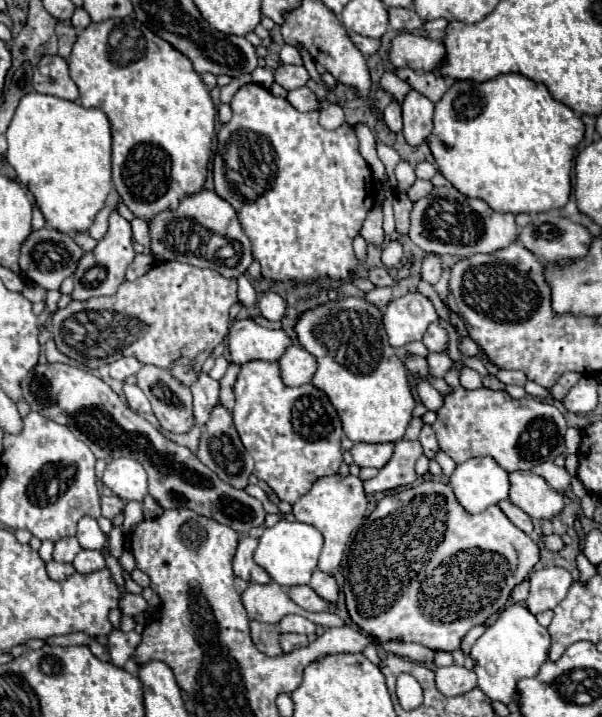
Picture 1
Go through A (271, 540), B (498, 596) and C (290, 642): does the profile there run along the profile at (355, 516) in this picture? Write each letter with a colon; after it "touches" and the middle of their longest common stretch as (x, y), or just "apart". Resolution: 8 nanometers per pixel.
A: touches (321, 535)
B: touches (353, 535)
C: apart

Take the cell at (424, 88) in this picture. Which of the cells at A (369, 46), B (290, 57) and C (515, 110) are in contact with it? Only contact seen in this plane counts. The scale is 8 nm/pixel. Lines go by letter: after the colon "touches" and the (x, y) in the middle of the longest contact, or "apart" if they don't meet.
A: apart
B: apart
C: touches (444, 93)

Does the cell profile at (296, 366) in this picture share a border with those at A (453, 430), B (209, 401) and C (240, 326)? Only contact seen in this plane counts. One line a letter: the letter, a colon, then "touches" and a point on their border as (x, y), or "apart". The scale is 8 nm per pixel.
A: apart
B: apart
C: touches (284, 351)

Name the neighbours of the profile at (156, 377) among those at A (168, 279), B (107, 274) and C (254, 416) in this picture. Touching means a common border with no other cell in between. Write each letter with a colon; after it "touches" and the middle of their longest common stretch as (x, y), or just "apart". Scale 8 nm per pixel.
A: touches (157, 366)
B: apart
C: apart

